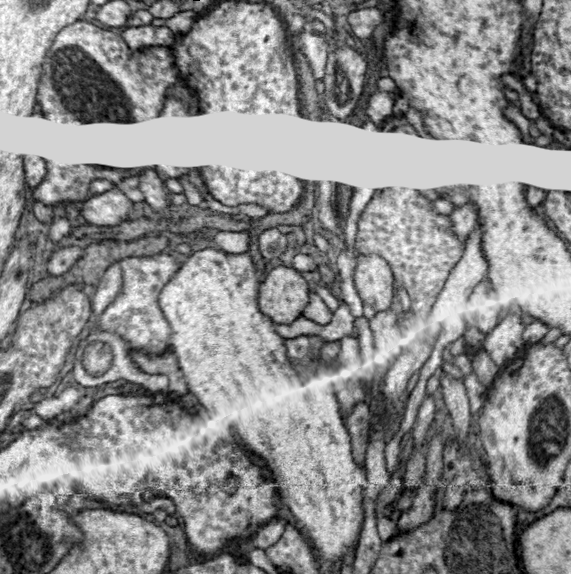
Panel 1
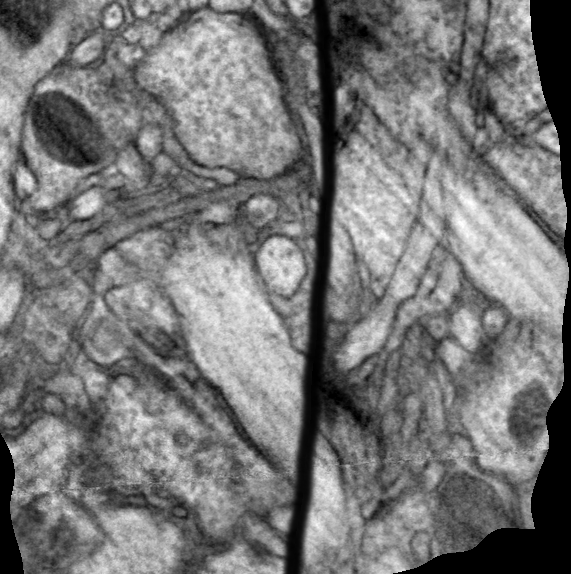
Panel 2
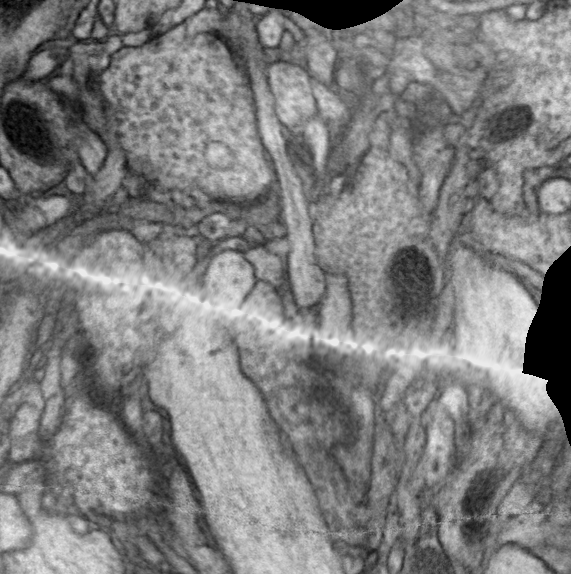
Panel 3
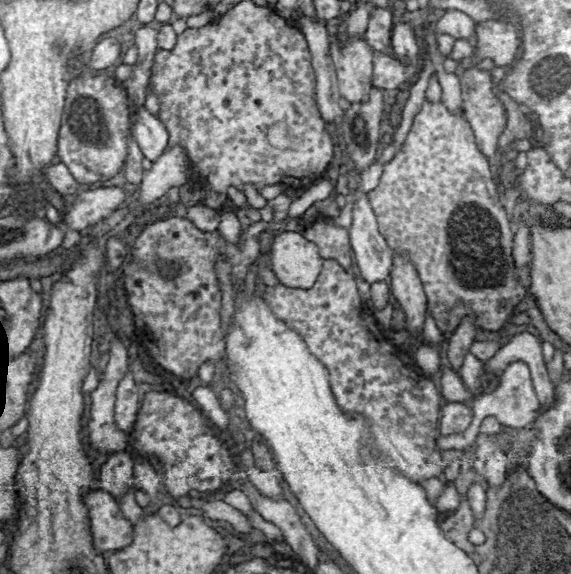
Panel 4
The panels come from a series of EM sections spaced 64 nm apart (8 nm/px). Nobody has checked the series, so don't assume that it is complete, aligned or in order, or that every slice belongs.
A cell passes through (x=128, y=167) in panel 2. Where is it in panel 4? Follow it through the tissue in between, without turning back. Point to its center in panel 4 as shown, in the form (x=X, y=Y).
(x=150, y=133)

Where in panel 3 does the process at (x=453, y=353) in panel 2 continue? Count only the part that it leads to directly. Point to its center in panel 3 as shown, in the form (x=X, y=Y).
(x=437, y=458)

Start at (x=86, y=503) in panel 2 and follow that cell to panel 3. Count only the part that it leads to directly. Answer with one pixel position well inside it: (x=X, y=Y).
(x=31, y=498)

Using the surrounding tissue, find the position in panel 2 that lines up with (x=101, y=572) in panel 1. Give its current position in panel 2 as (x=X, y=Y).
(x=116, y=564)

